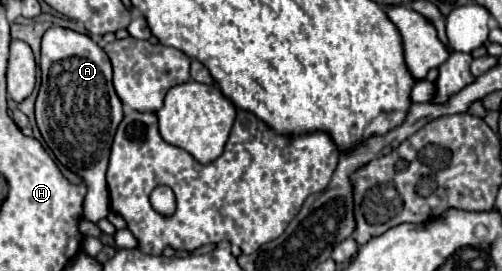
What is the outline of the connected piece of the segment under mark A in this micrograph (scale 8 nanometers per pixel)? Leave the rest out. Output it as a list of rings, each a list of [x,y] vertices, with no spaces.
[[[50,27],[42,37],[42,85],[36,99],[38,129],[54,157],[86,185],[82,215],[96,223],[110,213],[106,167],[110,145],[122,121],[122,103],[112,85],[108,55],[88,37],[64,27]]]

